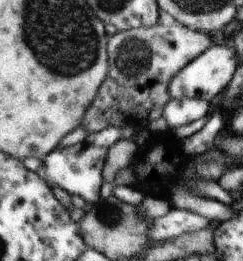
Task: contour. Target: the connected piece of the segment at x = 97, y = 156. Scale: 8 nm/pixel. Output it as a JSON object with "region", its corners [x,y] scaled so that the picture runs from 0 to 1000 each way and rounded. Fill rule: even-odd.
{"region":[[[436,483],[420,498],[362,510],[337,544],[259,567],[222,567],[165,609],[160,648],[177,655],[177,690],[210,716],[235,713],[280,747],[329,751],[346,774],[383,785],[412,762],[407,728],[420,705],[416,659],[449,559],[494,533],[556,536],[556,513],[576,502],[547,487]]]}

